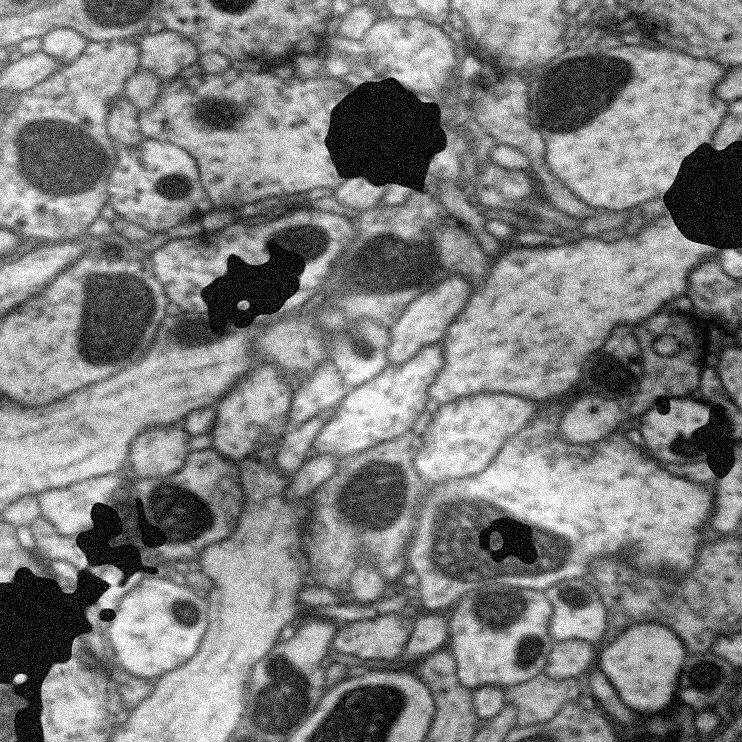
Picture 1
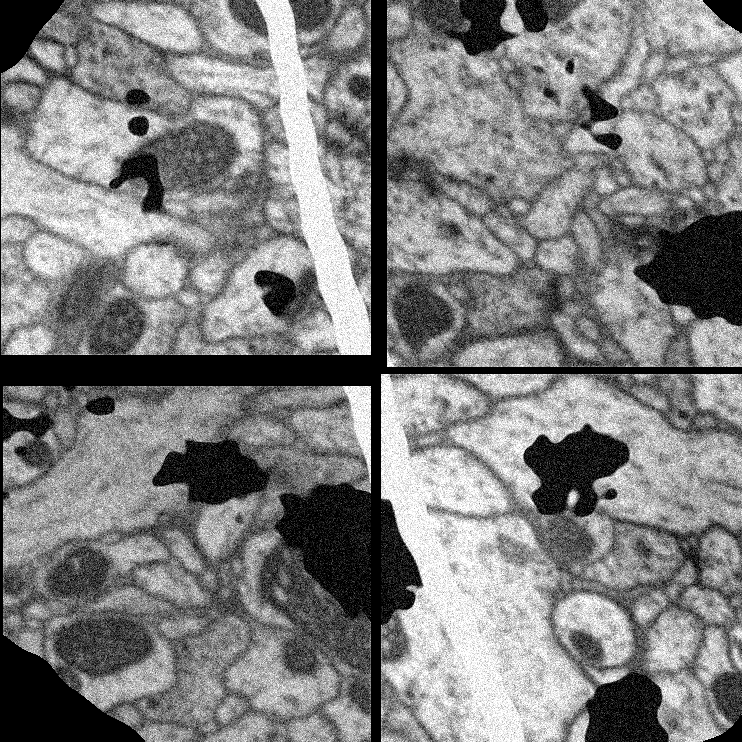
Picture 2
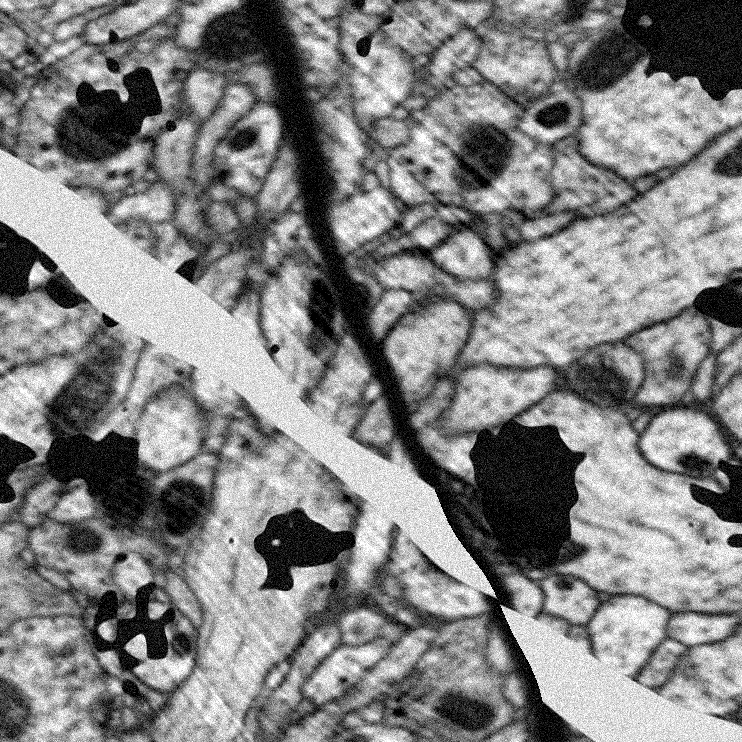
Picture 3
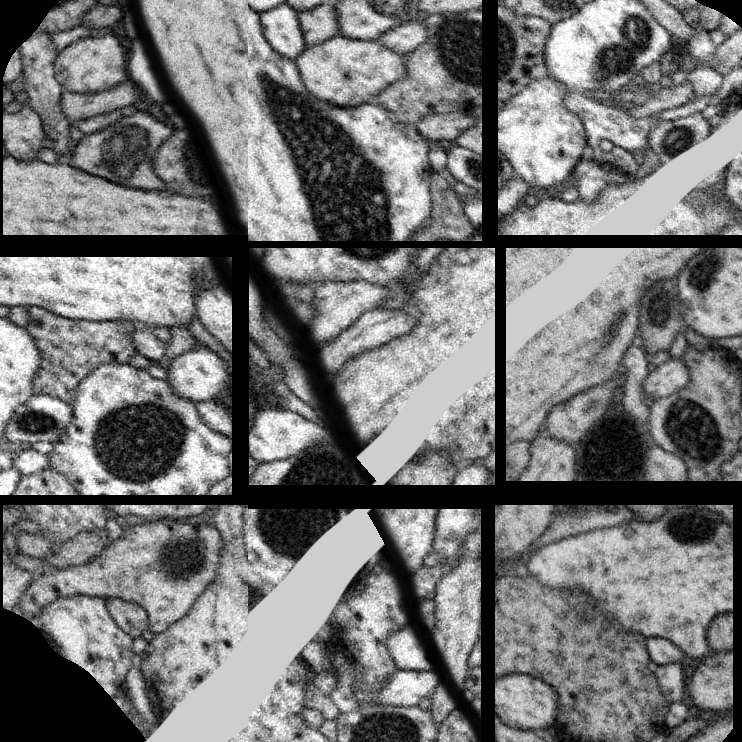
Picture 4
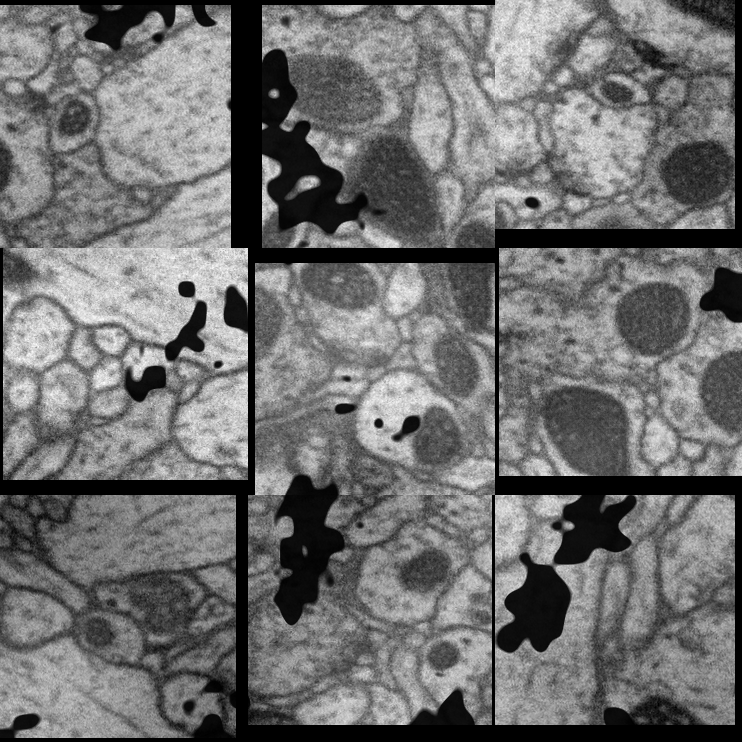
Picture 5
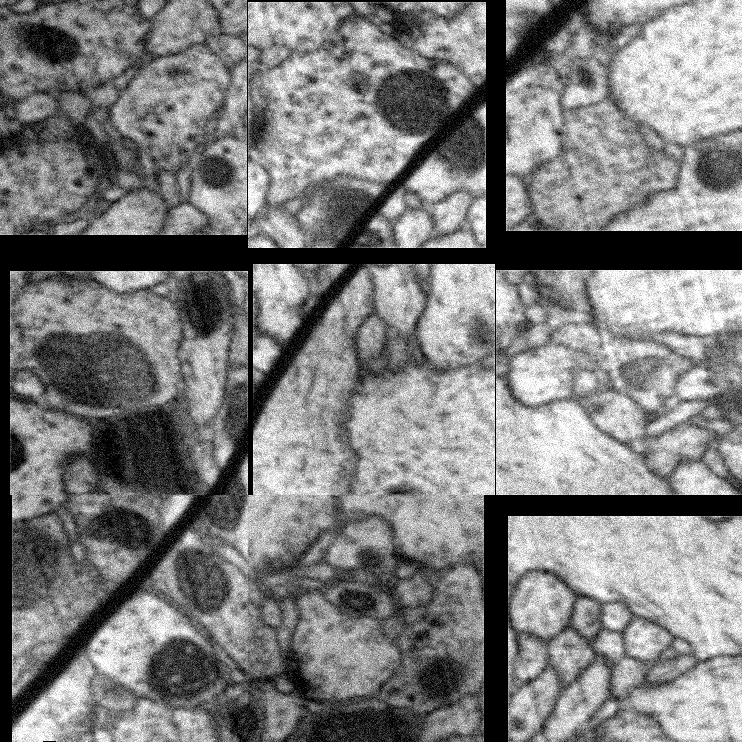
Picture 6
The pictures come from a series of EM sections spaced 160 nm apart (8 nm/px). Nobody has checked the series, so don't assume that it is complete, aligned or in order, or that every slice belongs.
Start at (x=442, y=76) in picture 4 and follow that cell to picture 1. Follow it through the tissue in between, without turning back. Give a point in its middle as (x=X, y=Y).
(x=454, y=728)

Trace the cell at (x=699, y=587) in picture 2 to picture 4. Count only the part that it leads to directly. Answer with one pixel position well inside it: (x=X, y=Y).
(x=76, y=106)

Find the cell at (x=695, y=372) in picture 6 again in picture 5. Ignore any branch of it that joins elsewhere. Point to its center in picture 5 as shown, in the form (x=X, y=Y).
(x=214, y=613)

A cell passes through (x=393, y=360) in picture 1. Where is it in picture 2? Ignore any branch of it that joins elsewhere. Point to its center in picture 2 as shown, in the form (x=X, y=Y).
(x=531, y=360)

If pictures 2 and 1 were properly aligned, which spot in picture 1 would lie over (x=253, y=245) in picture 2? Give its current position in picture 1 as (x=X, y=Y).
(x=220, y=353)

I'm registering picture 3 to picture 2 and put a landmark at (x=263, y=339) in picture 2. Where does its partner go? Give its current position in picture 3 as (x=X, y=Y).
(x=325, y=391)

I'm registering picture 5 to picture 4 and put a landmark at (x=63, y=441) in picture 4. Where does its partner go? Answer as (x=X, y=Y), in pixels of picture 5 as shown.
(x=25, y=130)

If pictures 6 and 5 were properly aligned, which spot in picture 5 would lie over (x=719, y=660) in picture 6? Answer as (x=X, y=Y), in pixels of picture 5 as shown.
(x=217, y=378)

